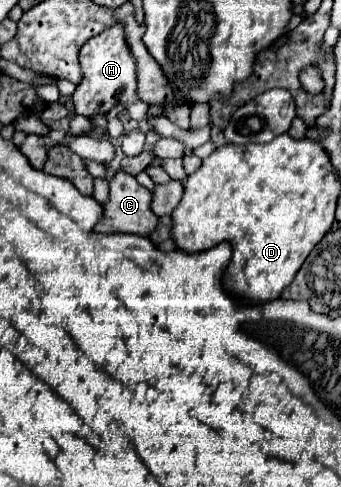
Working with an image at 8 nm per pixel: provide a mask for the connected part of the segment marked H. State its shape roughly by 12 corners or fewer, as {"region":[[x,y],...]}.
{"region":[[123,24],[87,40],[75,114],[147,118]]}

